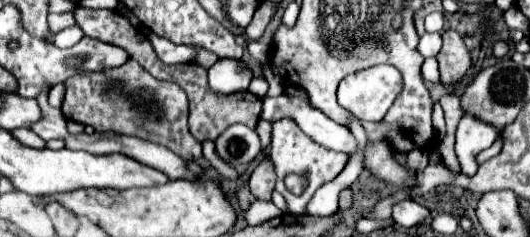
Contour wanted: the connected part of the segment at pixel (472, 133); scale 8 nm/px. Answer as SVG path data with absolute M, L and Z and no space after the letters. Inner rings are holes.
M463 115L461 123L457 127L457 143L455 143L455 153L461 165L461 171L467 175L475 175L477 173L477 155L491 147L493 141L497 139L497 131L495 127L481 123L479 119L471 117L471 115Z

